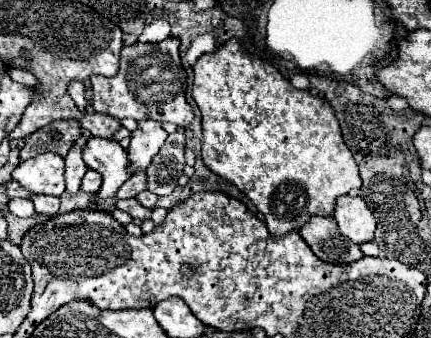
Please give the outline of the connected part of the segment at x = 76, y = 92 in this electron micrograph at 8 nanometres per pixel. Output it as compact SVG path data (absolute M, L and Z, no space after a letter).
M72 81L68 88L68 93L76 103L78 109L86 113L86 100L84 97L85 86L83 82Z

